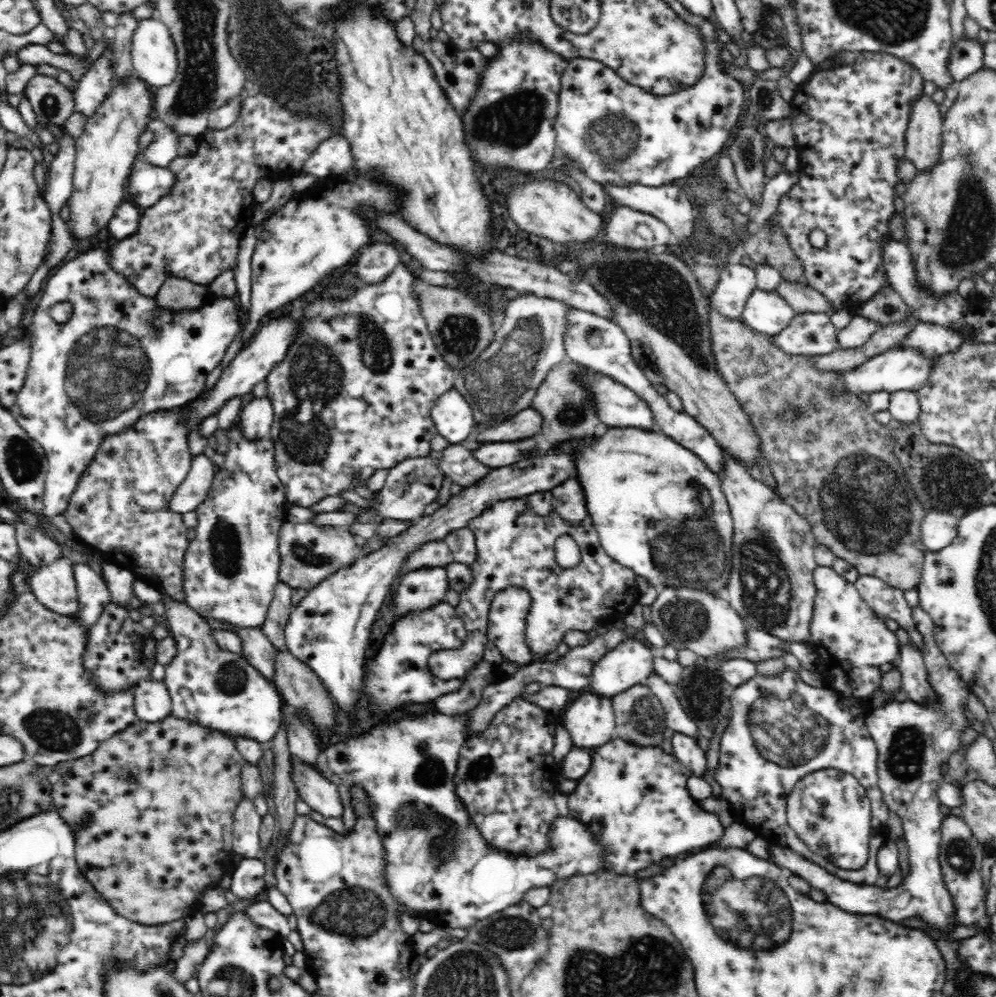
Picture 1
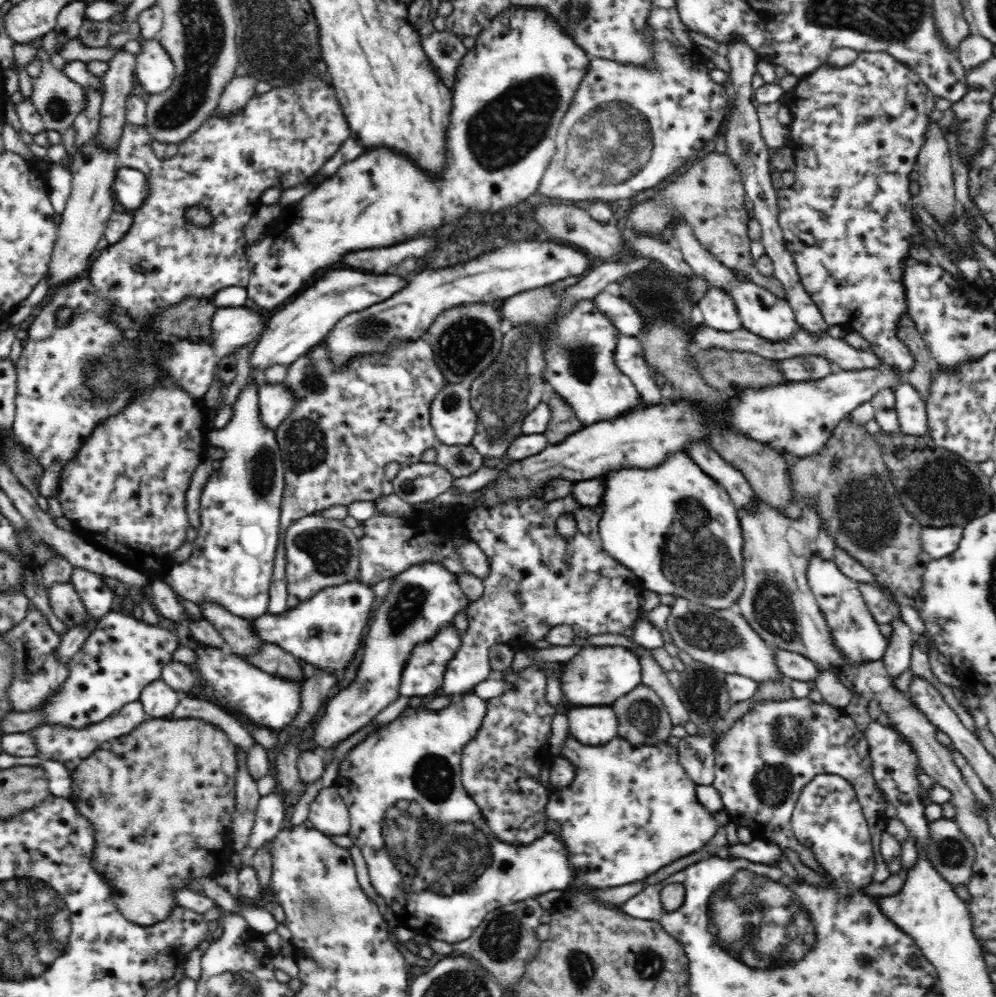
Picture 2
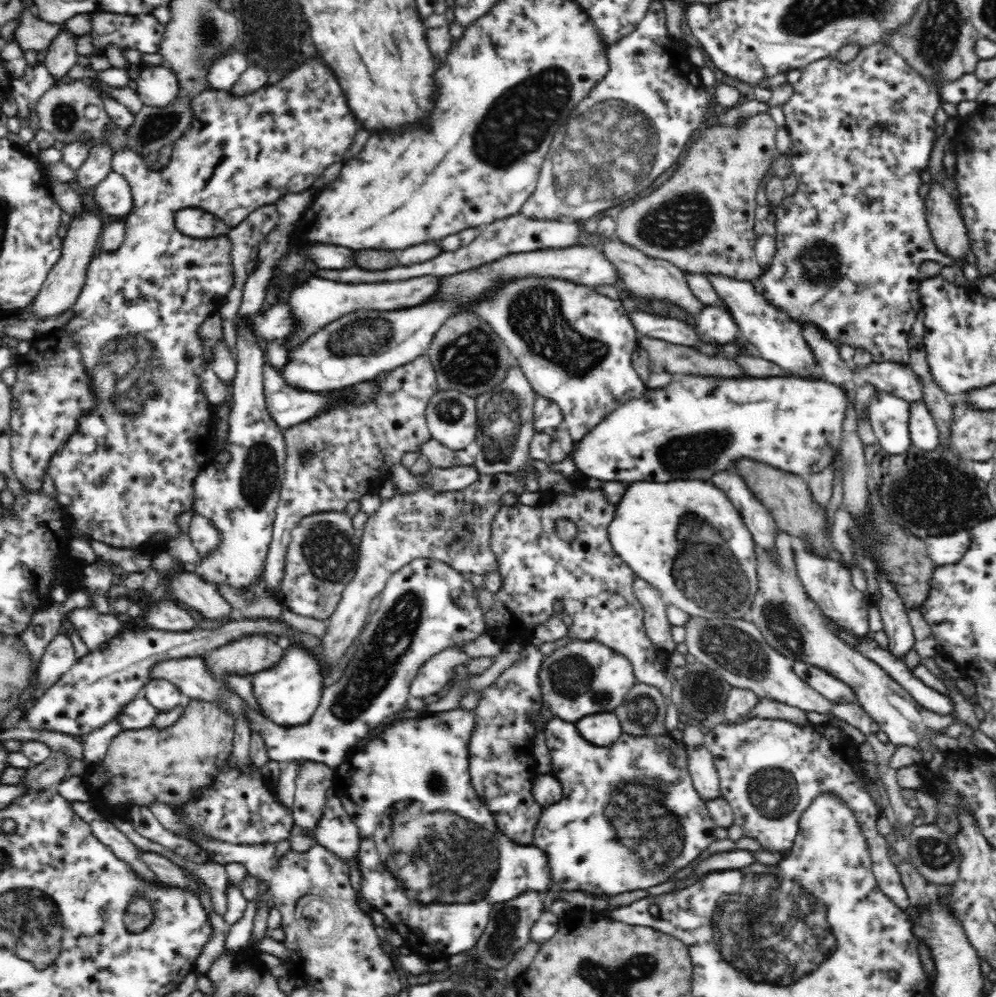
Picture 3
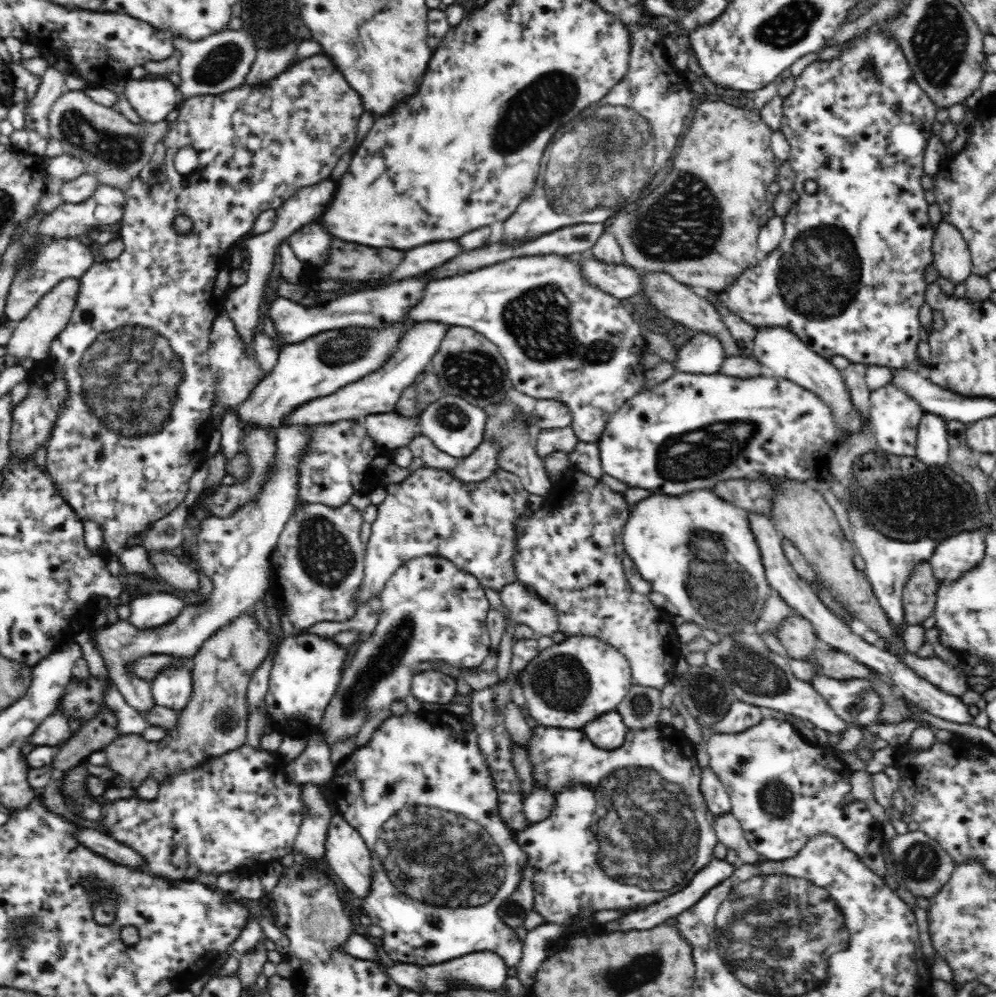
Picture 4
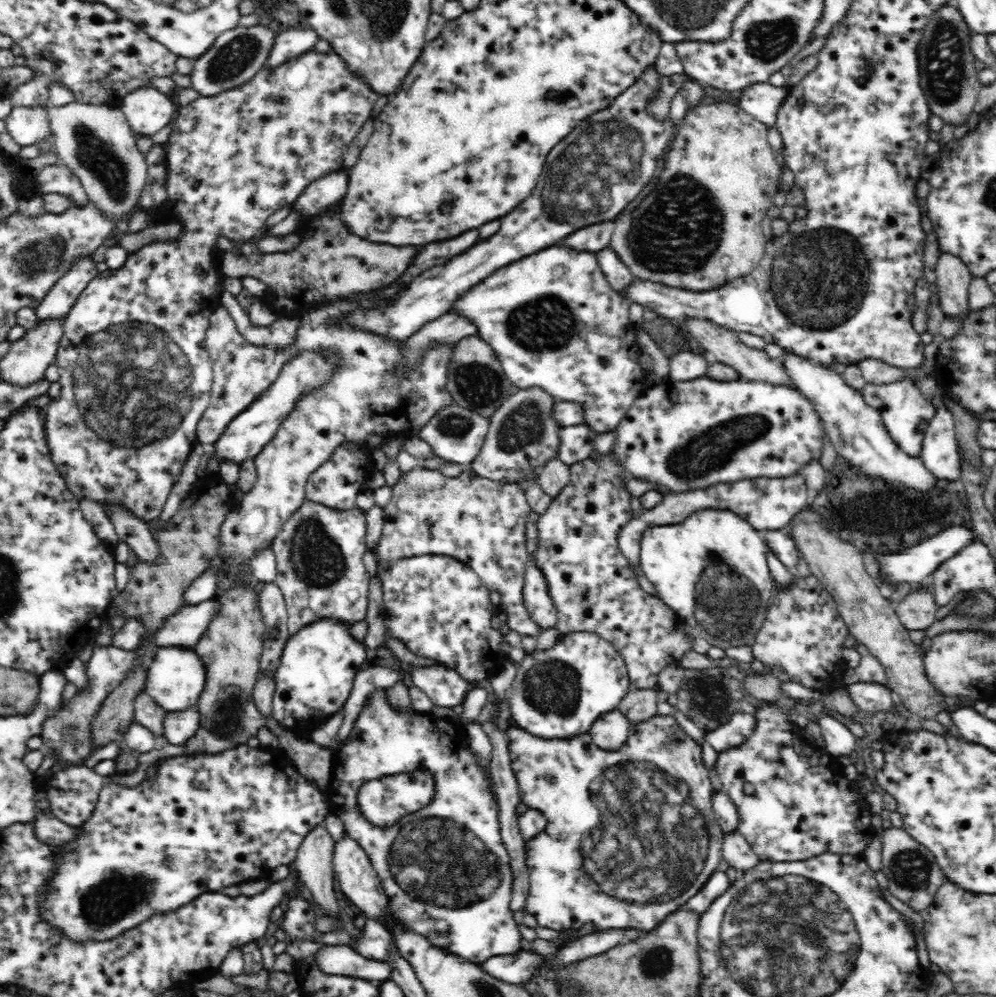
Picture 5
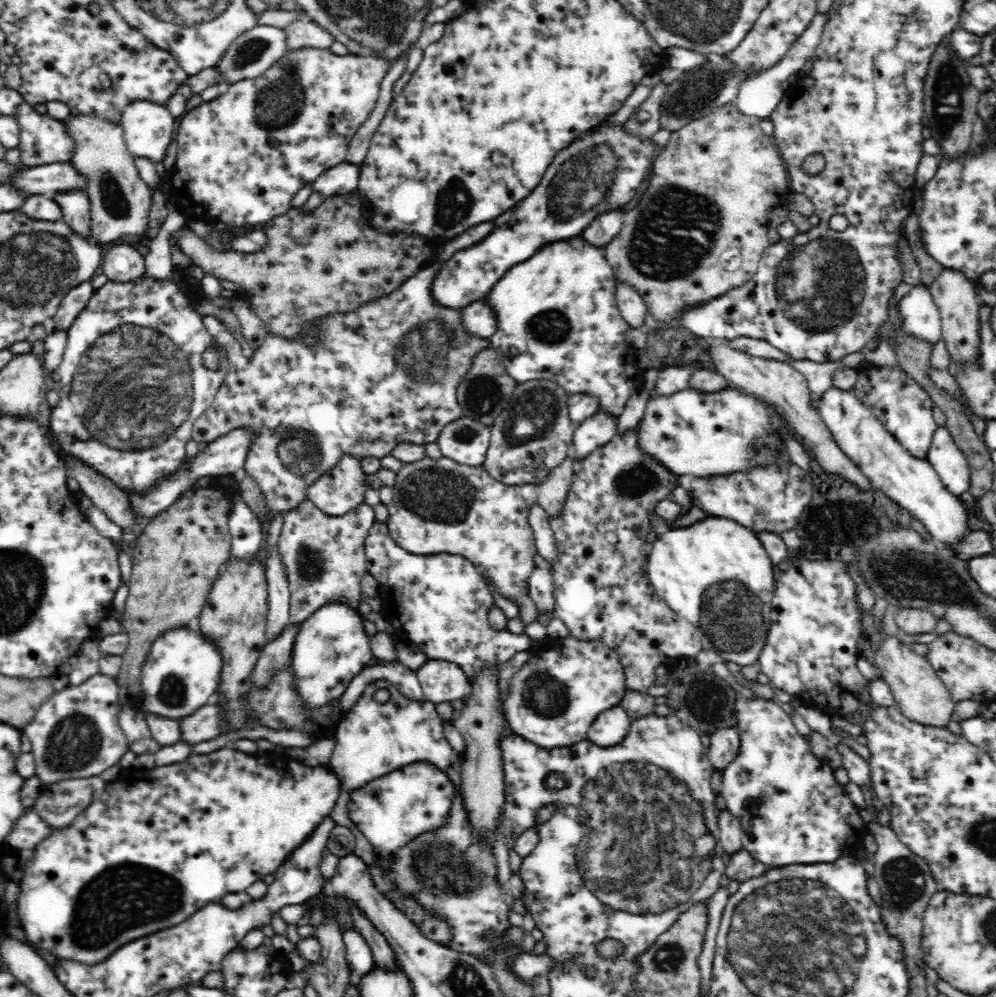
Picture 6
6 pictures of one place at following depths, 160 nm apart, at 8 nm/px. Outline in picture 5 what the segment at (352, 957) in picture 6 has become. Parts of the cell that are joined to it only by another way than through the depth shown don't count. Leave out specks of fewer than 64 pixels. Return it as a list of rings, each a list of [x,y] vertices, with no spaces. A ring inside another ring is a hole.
[[[377,689],[369,694],[344,744],[334,751],[333,771],[328,790],[331,812],[344,823],[346,834],[366,851],[389,900],[388,920],[379,922],[368,918],[361,931],[362,936],[358,935],[354,940],[353,950],[364,958],[387,962],[387,958],[393,952],[398,953],[394,934],[400,929],[414,931],[446,953],[476,964],[486,962],[493,956],[511,955],[522,951],[523,937],[510,909],[514,876],[510,868],[508,851],[501,838],[498,802],[492,797],[493,787],[488,787],[490,783],[487,774],[478,765],[477,758],[471,753],[467,740],[463,737],[463,727],[456,724],[456,732],[460,740],[466,744],[466,750],[452,750],[452,738],[442,738],[431,714],[420,713],[413,708],[396,709],[388,703],[386,689]],[[418,768],[426,768],[426,772],[434,776],[436,794],[434,802],[428,808],[410,815],[406,814],[398,823],[387,828],[374,826],[362,812],[358,811],[357,794],[362,783],[404,771],[415,771]]]

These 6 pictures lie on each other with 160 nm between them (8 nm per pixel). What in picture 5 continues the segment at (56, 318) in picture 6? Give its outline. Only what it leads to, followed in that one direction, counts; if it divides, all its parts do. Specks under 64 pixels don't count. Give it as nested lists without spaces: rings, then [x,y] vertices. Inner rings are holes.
[[[90,256],[72,260],[70,270],[66,274],[62,274],[62,278],[55,280],[54,286],[46,292],[42,302],[36,306],[35,313],[38,320],[65,319],[70,308],[74,306],[82,294],[82,290],[98,273],[96,263],[92,261]]]

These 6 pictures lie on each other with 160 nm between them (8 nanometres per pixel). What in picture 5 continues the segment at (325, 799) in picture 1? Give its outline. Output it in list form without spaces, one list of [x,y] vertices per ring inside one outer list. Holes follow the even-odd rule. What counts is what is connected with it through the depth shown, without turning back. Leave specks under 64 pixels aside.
[[[348,834],[340,842],[335,844],[333,872],[335,879],[340,883],[340,893],[348,904],[357,906],[361,910],[361,914],[366,916],[366,918],[373,918],[374,920],[379,920],[379,922],[388,920],[388,914],[390,914],[390,909],[388,909],[388,895],[384,893],[384,889],[380,885],[380,880],[372,867],[371,860],[366,854],[366,851],[358,845],[356,840],[348,836]]]

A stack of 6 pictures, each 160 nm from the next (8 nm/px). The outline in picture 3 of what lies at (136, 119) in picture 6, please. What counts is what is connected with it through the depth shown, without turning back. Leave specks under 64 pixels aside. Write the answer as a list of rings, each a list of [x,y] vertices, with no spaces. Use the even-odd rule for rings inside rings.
[[[150,66],[135,81],[136,92],[146,106],[166,106],[178,94],[178,79],[171,68]]]

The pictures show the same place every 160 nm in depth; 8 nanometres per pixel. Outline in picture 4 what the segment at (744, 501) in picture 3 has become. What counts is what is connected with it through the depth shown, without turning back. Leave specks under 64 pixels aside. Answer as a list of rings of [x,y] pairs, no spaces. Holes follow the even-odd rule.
[[[748,512],[748,522],[761,552],[766,578],[770,586],[784,600],[784,603],[788,604],[797,614],[808,619],[810,624],[814,625],[819,638],[826,641],[831,647],[845,652],[863,665],[888,677],[892,686],[912,706],[925,710],[927,713],[938,716],[938,718],[956,722],[956,724],[972,724],[975,712],[968,705],[962,703],[961,697],[948,694],[934,686],[930,681],[918,676],[909,666],[905,665],[900,657],[888,652],[884,647],[864,642],[860,635],[854,633],[842,619],[838,619],[834,613],[822,604],[812,591],[810,584],[802,580],[800,575],[792,568],[781,547],[782,536],[770,520],[771,517],[765,514]]]

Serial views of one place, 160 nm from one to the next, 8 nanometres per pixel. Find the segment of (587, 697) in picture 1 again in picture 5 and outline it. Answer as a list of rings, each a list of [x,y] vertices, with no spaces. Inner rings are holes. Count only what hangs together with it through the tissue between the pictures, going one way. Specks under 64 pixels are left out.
[[[618,709],[604,714],[602,718],[594,721],[590,730],[594,744],[598,744],[604,750],[618,750],[629,737],[631,722],[628,717]]]

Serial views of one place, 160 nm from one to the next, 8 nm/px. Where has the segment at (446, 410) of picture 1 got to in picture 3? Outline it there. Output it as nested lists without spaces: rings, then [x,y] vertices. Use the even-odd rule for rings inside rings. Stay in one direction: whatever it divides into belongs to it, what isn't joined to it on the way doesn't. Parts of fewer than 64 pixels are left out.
[[[454,390],[432,396],[425,414],[431,438],[454,450],[464,450],[477,439],[477,400]]]

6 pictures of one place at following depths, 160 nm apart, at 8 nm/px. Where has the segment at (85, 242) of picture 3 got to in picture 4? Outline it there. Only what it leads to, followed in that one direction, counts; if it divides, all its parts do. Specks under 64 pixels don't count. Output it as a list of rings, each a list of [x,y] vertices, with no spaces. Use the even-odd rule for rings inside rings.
[[[66,278],[66,280],[58,282],[58,286],[54,286],[46,296],[42,296],[36,306],[22,320],[17,322],[16,330],[5,346],[8,354],[16,358],[16,365],[21,365],[22,360],[26,360],[26,358],[32,358],[37,363],[50,356],[50,345],[69,324],[70,316],[76,306],[75,300],[80,285],[81,281],[75,278]]]

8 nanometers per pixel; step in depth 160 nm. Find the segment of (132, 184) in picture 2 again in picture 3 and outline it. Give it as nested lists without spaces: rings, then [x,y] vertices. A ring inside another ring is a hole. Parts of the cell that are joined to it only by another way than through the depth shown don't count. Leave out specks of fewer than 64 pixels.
[[[110,171],[91,192],[104,214],[125,217],[132,208],[132,193],[128,181],[117,172]]]

